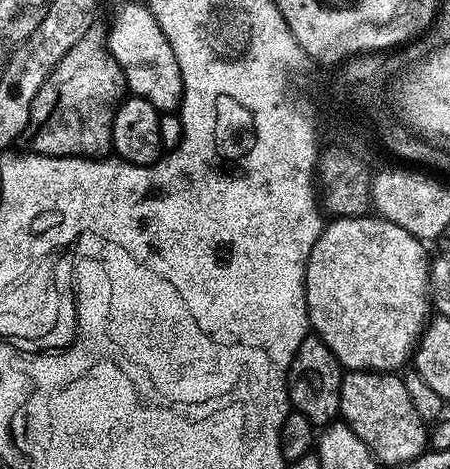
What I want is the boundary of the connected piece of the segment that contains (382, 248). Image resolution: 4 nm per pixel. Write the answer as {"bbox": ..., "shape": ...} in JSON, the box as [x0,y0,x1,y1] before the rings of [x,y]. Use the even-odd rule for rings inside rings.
{"bbox":[305,214,427,370],"shape":[[[376,214],[368,216],[338,216],[335,222],[326,223],[321,229],[319,238],[311,250],[311,258],[307,258],[305,267],[305,301],[309,311],[309,327],[321,341],[335,354],[335,358],[345,370],[397,370],[401,360],[408,361],[411,356],[411,346],[416,345],[419,339],[419,330],[424,329],[427,323],[425,304],[427,308],[427,259],[425,260],[424,247],[418,241],[410,238],[399,226],[388,223]]]}

